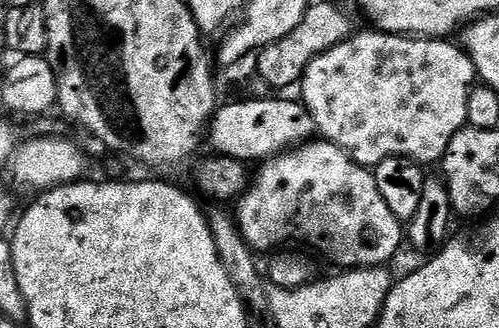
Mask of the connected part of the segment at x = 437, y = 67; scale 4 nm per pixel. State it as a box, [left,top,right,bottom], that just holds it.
[299,30,479,170]

